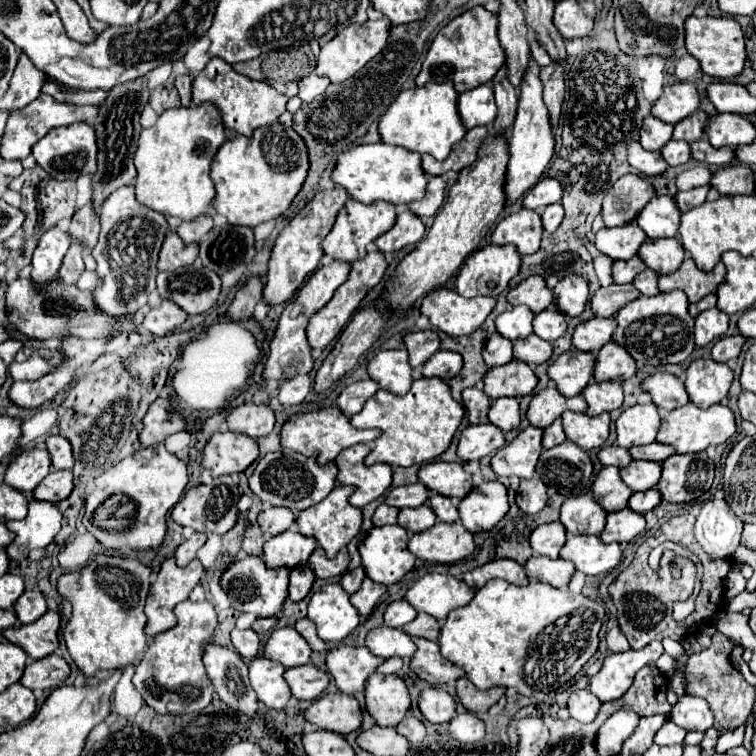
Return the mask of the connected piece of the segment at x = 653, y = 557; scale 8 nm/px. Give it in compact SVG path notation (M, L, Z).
M664 542L660 545L658 545L656 548L654 548L650 555L649 555L649 558L648 558L648 563L649 563L649 566L654 569L654 570L658 570L660 568L660 559L663 555L663 552L666 548L684 548L684 547L681 547L681 546L678 546L677 544L675 543L672 543L672 542Z

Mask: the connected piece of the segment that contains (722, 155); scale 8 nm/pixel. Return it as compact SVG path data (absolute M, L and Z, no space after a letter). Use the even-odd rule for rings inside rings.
M697 140L691 144L691 156L697 162L705 162L709 166L727 166L735 158L733 148L715 148L707 140Z

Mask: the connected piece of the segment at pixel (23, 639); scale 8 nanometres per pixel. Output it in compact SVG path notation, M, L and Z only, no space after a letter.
M49 610L29 626L15 626L5 630L3 636L9 642L21 646L27 652L27 656L37 660L53 654L59 648L59 626L61 626L61 612Z

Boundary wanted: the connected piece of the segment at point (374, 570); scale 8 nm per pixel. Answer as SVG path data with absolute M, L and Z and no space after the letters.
M397 524L373 528L359 544L367 578L391 586L413 570L415 556L407 548L409 538L409 532Z

